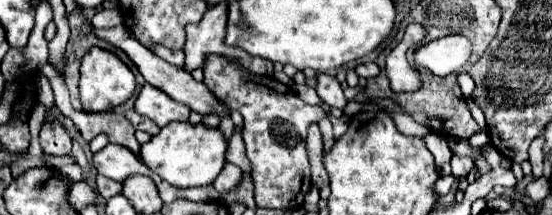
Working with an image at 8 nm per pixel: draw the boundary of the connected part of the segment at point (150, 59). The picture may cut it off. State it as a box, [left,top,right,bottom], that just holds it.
[91,25,229,117]

